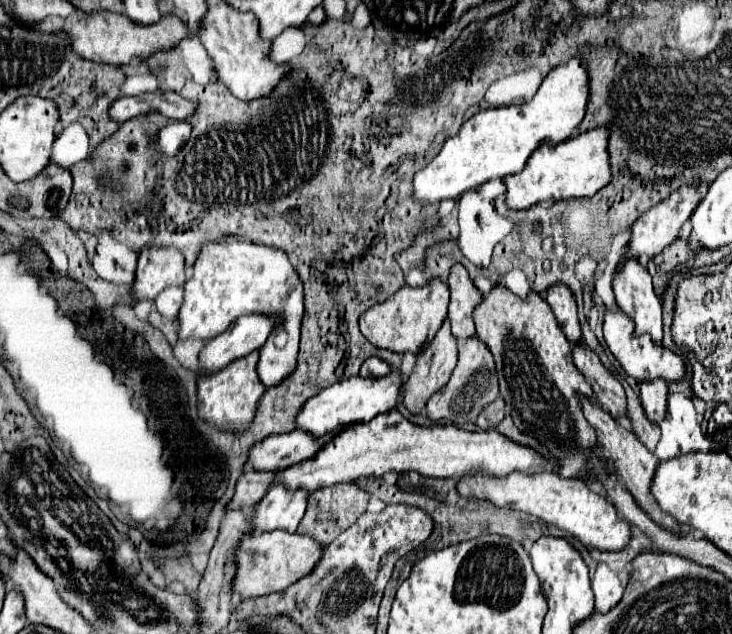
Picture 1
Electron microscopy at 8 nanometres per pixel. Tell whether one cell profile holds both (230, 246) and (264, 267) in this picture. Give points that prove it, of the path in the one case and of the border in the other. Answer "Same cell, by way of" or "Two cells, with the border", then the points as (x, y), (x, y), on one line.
Same cell, by way of (267, 262)

